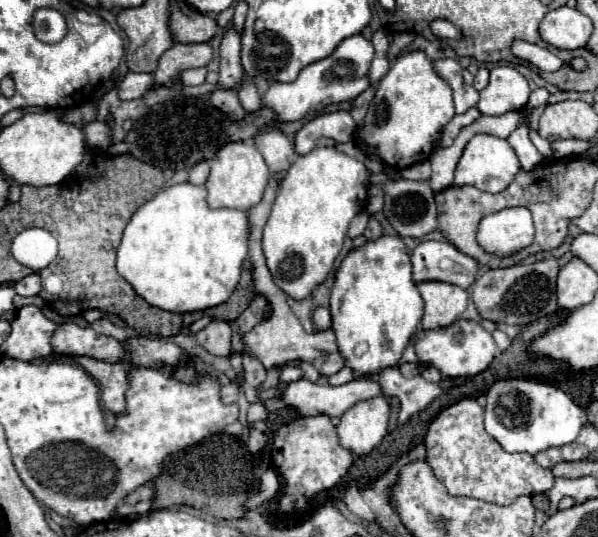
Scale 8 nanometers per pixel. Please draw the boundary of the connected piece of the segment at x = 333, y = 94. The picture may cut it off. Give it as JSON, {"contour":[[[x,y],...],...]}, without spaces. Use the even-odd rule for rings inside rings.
{"contour":[[[352,35],[344,39],[330,57],[304,67],[294,83],[272,83],[268,93],[262,97],[262,103],[274,109],[280,121],[296,121],[302,119],[306,113],[320,111],[330,103],[352,101],[364,89],[370,87],[368,69],[372,59],[374,59],[374,45],[362,35]]]}

